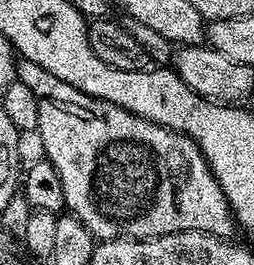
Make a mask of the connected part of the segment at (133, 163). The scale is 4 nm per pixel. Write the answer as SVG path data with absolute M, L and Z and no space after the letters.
M22 59L16 65L17 80L23 81L32 91L32 95L36 95L38 100L38 127L36 136L42 140L42 149L45 160L52 163L52 167L56 167L56 175L60 175L60 187L62 195L66 200L65 208L69 210L73 216L81 221L82 225L92 236L98 241L111 241L117 237L159 237L160 235L168 235L169 233L179 233L180 231L204 231L211 233L217 237L226 239L231 236L230 232L236 229L234 214L230 212L230 205L226 202L224 191L220 187L220 183L214 178L214 173L207 164L202 152L198 150L198 144L184 133L178 133L175 129L165 129L163 125L152 123L148 119L138 117L135 113L130 113L124 107L120 107L116 103L108 103L104 99L96 99L92 95L88 95L84 91L80 91L76 87L72 87L68 83L64 83L60 79L56 79L56 75L52 75L48 71L44 71L44 67L40 67L36 63Z

